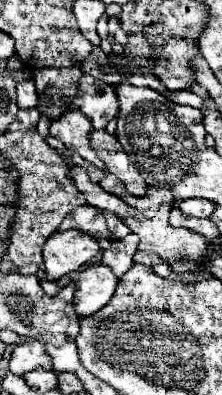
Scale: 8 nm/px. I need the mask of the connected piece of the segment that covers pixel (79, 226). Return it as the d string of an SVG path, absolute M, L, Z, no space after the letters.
M81 206L81 208L75 208L73 212L69 212L65 216L65 220L61 222L59 230L79 230L79 232L85 232L85 234L91 234L91 236L103 236L107 240L113 240L109 228L107 228L107 222L105 222L105 216L103 216L103 210L95 208L95 206Z

